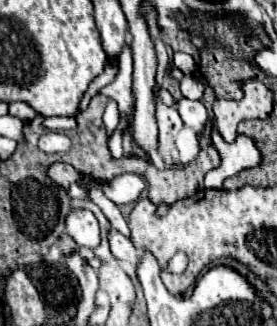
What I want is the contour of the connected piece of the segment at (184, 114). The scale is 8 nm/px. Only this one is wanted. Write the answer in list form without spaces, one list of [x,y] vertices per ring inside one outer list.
[[[180,99],[176,103],[176,109],[184,125],[188,125],[196,137],[202,137],[208,125],[208,109],[200,101],[190,101],[190,99]]]

